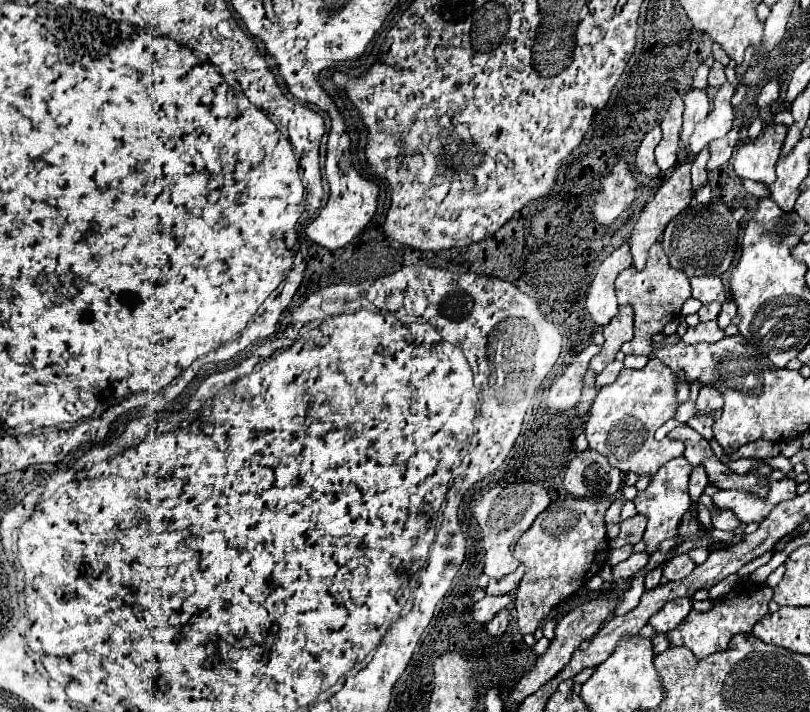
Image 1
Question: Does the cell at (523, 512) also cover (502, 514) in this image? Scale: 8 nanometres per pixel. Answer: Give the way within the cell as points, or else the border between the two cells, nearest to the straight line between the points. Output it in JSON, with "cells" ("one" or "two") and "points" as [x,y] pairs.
{"cells":"one","points":[[511,513]]}

